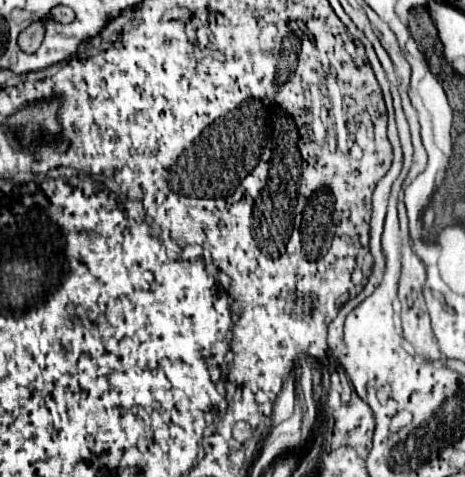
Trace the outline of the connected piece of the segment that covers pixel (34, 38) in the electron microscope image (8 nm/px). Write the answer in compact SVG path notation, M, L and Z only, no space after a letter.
M38 20L38 22L32 22L26 30L20 32L18 44L24 52L36 52L38 46L42 44L42 38L44 38L44 22Z

